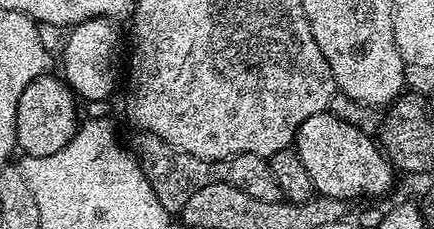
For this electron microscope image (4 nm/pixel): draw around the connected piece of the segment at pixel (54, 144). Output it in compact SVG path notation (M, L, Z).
M46 73L35 79L25 87L18 100L16 144L26 156L33 158L44 158L63 150L79 128L75 95L65 81L58 76L51 76L52 74Z

